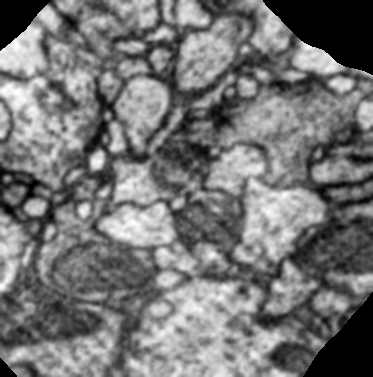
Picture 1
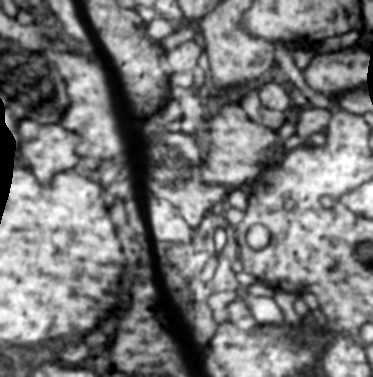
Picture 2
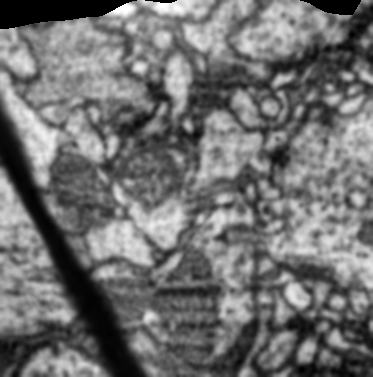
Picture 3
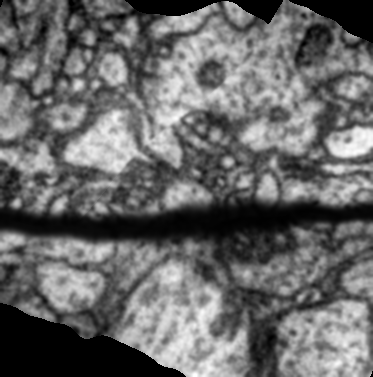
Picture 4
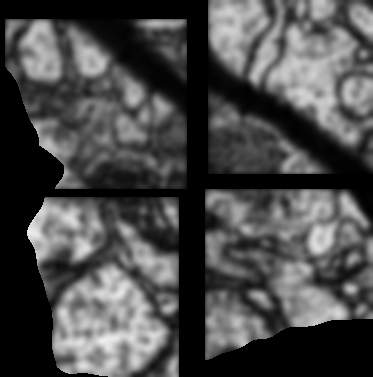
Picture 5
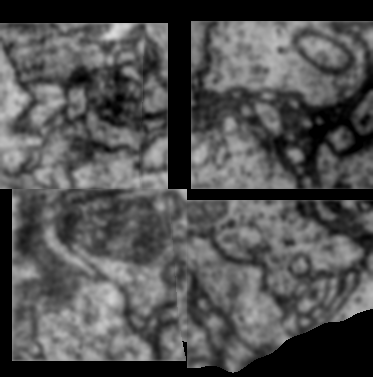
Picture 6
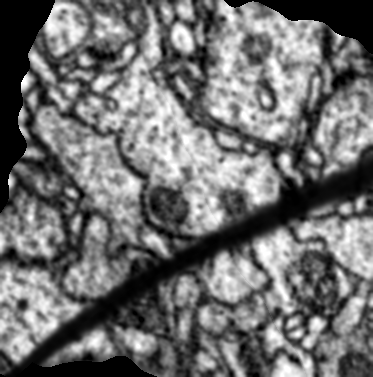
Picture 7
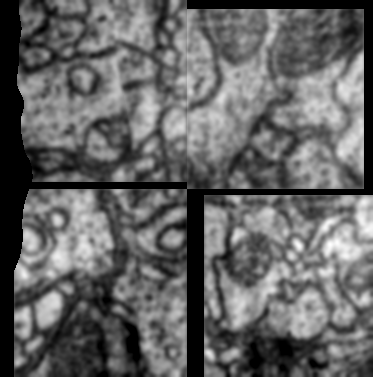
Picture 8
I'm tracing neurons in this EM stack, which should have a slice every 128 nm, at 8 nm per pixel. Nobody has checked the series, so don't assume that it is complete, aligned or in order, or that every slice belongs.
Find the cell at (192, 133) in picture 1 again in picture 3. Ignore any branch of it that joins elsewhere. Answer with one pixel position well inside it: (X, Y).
(80, 61)

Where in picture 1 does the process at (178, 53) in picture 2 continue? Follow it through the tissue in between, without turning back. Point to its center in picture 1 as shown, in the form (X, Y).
(246, 85)

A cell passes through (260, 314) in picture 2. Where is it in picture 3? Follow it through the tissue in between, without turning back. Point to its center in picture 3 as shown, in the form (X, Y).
(300, 298)

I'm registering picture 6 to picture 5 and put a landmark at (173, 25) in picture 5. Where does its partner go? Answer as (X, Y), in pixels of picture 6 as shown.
(136, 43)

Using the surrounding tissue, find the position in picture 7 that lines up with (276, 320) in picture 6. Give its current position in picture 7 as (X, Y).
(56, 106)

